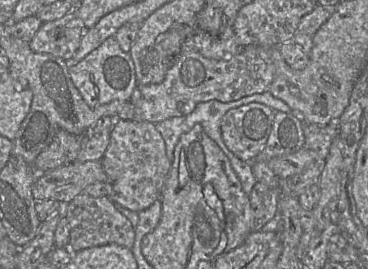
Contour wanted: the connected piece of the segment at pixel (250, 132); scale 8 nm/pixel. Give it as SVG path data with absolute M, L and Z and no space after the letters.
M258 102L230 109L220 124L224 144L239 159L251 162L268 140L274 112Z

